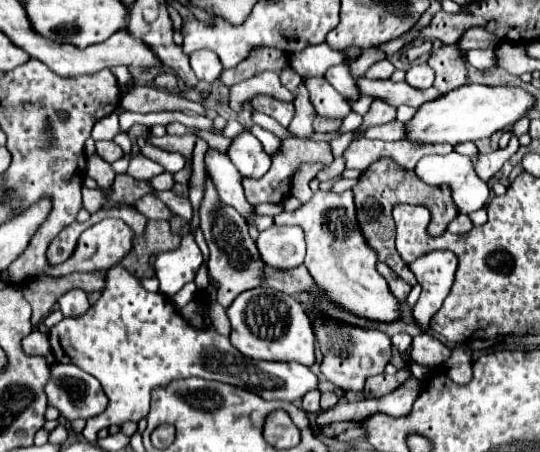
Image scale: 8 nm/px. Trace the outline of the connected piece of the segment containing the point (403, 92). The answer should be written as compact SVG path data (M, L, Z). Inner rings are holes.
M361 76L355 80L359 94L361 96L371 96L375 100L385 100L391 106L413 106L419 108L423 102L439 96L439 92L435 88L431 90L415 90L411 86L407 86L407 82L393 82L393 80L371 80L367 76Z

